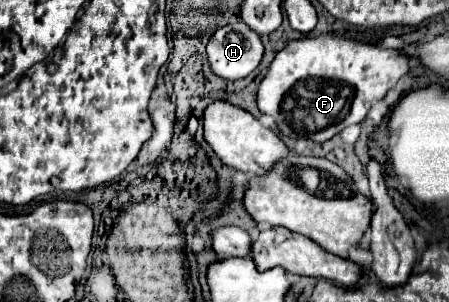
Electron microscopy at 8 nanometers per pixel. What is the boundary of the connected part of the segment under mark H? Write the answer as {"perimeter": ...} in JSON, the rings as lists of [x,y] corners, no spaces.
{"perimeter":[[[244,22],[218,28],[206,46],[212,72],[226,80],[246,78],[260,64],[262,54],[260,36],[248,30]]]}

